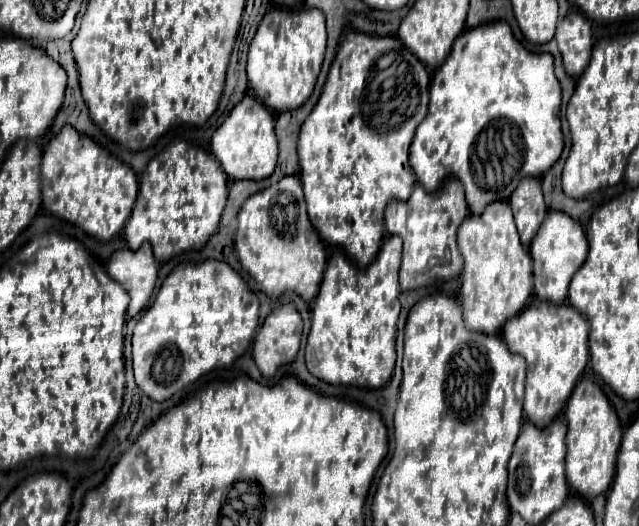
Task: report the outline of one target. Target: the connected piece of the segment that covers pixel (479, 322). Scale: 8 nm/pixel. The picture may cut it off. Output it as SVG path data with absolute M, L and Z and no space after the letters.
M494 201L494 205L486 205L484 213L480 213L478 217L470 213L466 221L462 221L462 225L458 227L458 247L464 257L464 269L462 269L464 325L472 331L482 331L486 335L498 335L506 319L514 317L528 303L528 299L532 297L532 289L534 289L532 259L520 241L508 201Z

